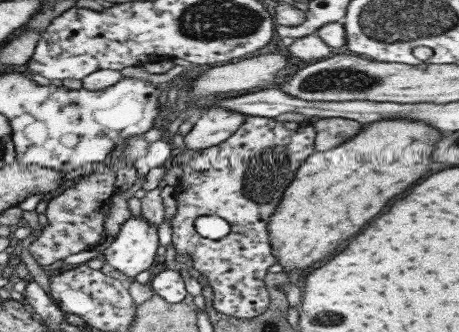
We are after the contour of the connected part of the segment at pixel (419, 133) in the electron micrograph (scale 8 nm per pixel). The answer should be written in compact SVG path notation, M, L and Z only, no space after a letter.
M380 119L366 123L335 148L312 152L298 166L267 223L276 265L287 274L293 267L302 273L320 259L334 255L392 197L424 177L430 167L430 151L440 139L442 133L430 125L410 119Z

